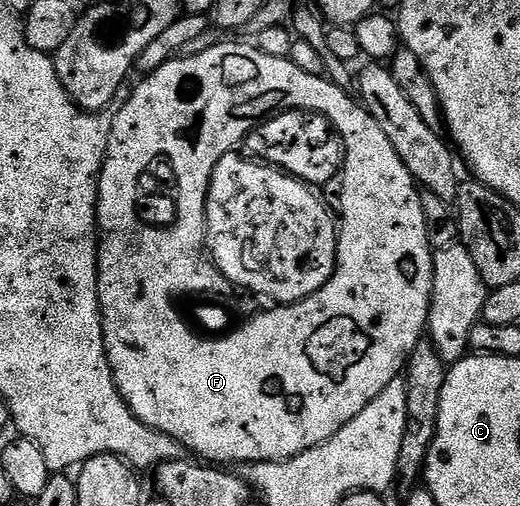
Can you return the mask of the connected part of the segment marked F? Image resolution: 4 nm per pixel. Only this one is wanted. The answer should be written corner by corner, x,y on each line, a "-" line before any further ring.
221,42
218,46
209,46
190,58
185,56
173,56
166,60
159,69
152,74
146,74
140,80
141,83
133,90
133,95
125,102
125,107
111,118
109,128
109,143
107,150
166,150
177,161
181,170
193,170
203,172
212,176
212,172
221,156
230,151
230,147
242,139
256,121
263,121
269,114
280,106
313,106
313,110
325,110
341,130
345,130
345,138
349,138
348,165
343,168
337,182
334,183
334,203
339,208
339,229
337,231
337,263
334,275
327,292
323,292
314,302
304,302
293,306
293,310
277,310
270,318
257,318
256,324
244,326
241,334
233,334
232,340
227,342
197,342
181,322
177,322
176,316
171,316
169,310
169,296
173,288
179,286
191,286
197,278
193,278
193,270
185,270
185,262
173,260
165,256
167,244
161,244
161,240
153,238
155,230
144,230
137,227
137,217
129,212
128,198
137,198
137,178
133,178
133,186
127,192
117,186
117,192
103,208
103,218
97,220
97,232
99,241
97,243
97,295
101,305
101,323
103,324
103,336
105,337
105,351
107,360
111,364
111,372
123,400
131,408
131,412
145,426
155,428
167,436
171,436
186,451
189,450
198,459
209,464
229,464
225,462
237,462
236,464
252,464
254,462
282,462
296,454
307,452
319,444
323,444
331,436
339,432
367,404
371,404
391,384
391,380
402,377
403,371
412,356
412,350
423,339
429,324
429,305
431,304
431,292
433,291
433,251
434,247
429,240
429,222
423,216
423,204
421,203
421,190
415,185
413,174
399,160
399,152
387,140
383,128
375,124
375,120
367,113
356,97
351,97
350,91
340,90
335,84
329,82
328,78
319,74
308,74
303,72
288,57
276,58
273,54
264,54
253,46
244,46
241,42

